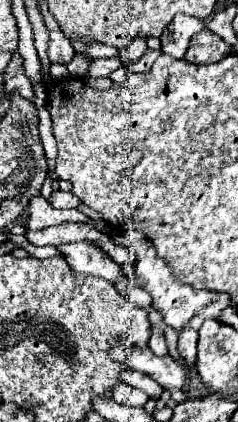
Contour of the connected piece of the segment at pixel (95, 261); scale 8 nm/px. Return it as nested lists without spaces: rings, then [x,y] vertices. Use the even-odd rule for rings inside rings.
[[[63,243],[57,249],[75,273],[93,275],[107,281],[115,281],[119,275],[123,275],[121,267],[115,261],[111,261],[111,257],[107,257],[107,253],[95,243]]]

